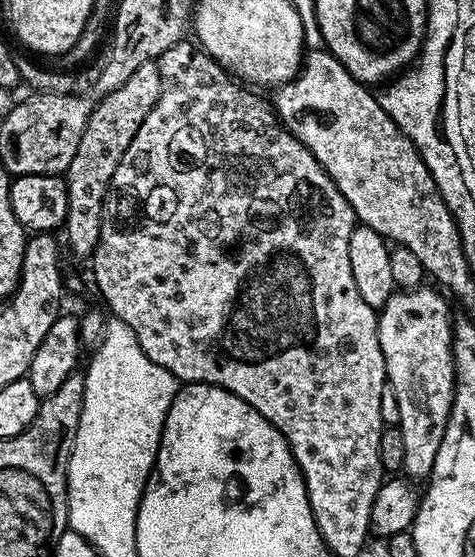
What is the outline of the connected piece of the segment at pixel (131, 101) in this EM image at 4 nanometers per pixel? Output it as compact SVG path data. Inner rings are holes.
M157 61L148 64L140 64L140 68L136 68L136 72L132 72L132 76L128 76L128 80L124 80L124 84L120 84L120 88L116 88L112 92L108 92L103 98L97 99L94 103L94 111L88 116L88 124L84 128L84 136L80 136L80 148L76 148L76 156L72 156L72 164L66 170L64 175L66 187L68 188L68 216L64 227L64 235L66 234L66 242L64 238L64 246L70 249L70 254L78 262L89 263L96 252L96 244L100 240L100 224L102 223L102 209L106 203L106 193L110 187L112 176L116 172L116 164L120 164L120 156L124 156L124 152L128 152L128 144L132 144L132 136L136 136L136 132L140 132L140 124L144 124L144 116L148 116L148 112L152 112L152 108L156 104L156 100L160 98L160 88L162 81L160 80L160 68Z

